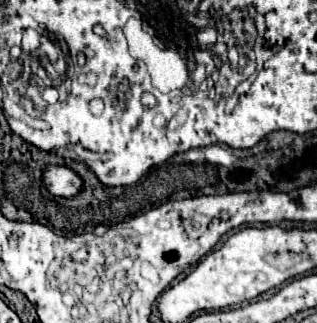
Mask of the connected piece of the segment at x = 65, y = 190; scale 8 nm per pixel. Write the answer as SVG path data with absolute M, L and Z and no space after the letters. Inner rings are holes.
M52 165L44 171L44 185L56 197L74 197L80 191L82 181L72 169Z

